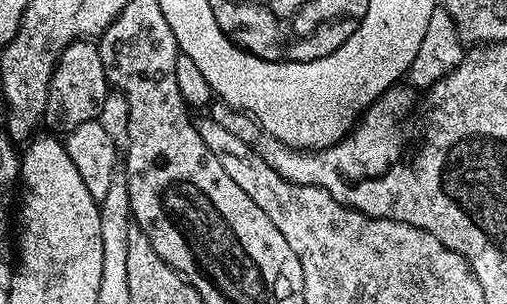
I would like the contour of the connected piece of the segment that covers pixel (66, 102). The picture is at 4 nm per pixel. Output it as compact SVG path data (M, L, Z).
M76 39L65 47L59 62L55 64L47 92L47 110L43 112L42 120L46 124L48 121L55 129L73 130L81 123L98 118L101 103L105 103L108 92L98 44L91 39Z

